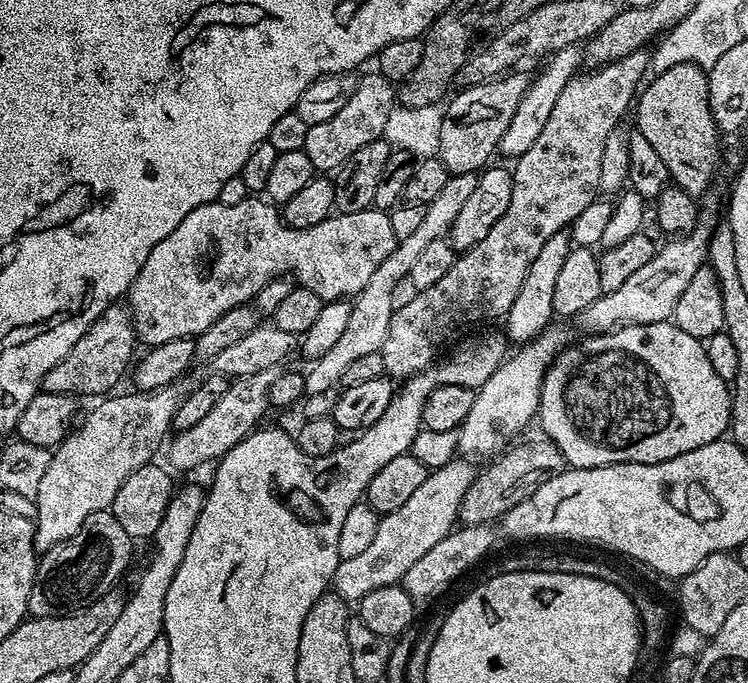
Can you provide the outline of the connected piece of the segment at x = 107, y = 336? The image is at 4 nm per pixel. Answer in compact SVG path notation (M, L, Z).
M123 303L112 304L86 330L86 334L82 334L82 338L74 342L70 354L66 354L66 358L59 360L54 370L50 370L50 374L44 376L43 391L66 392L80 398L83 396L100 398L111 393L115 389L112 387L123 376L125 379L134 360L132 351L135 350L136 344L138 345L138 337L136 326L132 323L131 312Z

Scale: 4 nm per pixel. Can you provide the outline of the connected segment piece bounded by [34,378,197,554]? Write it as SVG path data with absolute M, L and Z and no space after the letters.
M181 378L175 380L170 386L162 386L158 390L149 392L131 390L132 392L126 393L125 396L109 395L97 403L101 404L85 418L81 428L79 425L75 430L69 432L63 442L56 445L50 458L50 466L46 466L46 474L34 498L38 510L36 533L34 534L37 553L48 552L58 542L73 536L82 526L82 522L90 518L90 514L98 514L111 509L114 494L118 494L118 486L122 486L122 482L126 482L126 478L130 478L134 470L149 463L155 457L152 455L159 450L160 443L162 443L161 448L165 443L178 406L182 406L182 402L196 389L197 381L188 379Z

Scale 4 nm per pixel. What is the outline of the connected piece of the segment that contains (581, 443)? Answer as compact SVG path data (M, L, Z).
M674 322L631 324L612 332L588 334L581 344L564 349L542 382L538 422L547 439L562 450L570 468L601 468L611 464L653 464L678 458L698 446L721 439L732 417L729 381L718 378L703 343L695 340Z

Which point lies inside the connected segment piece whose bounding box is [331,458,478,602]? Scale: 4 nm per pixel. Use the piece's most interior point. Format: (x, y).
(405, 534)

